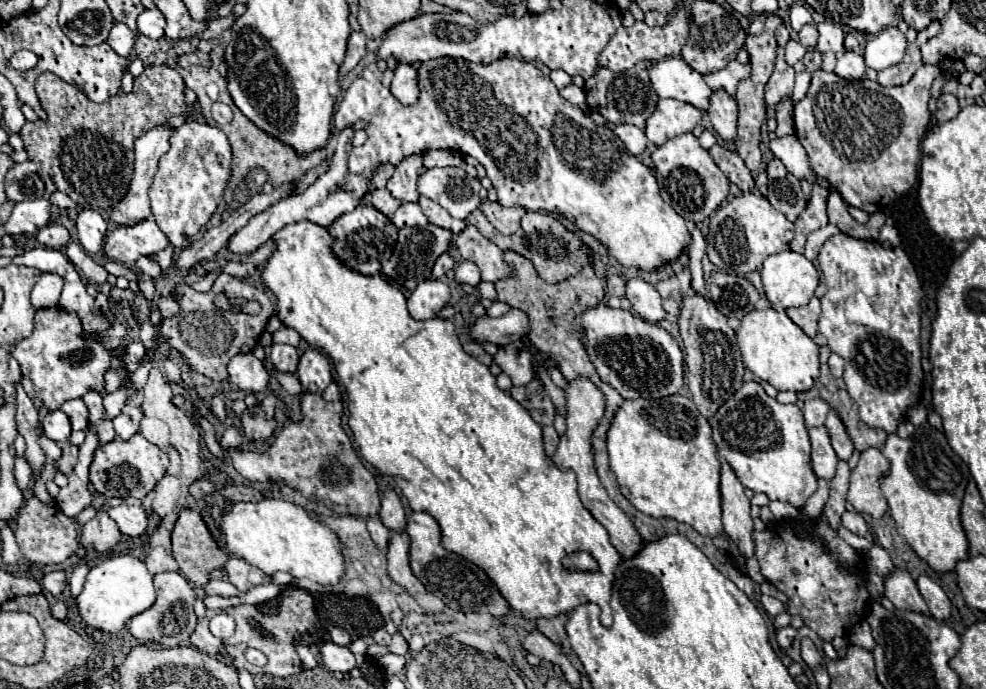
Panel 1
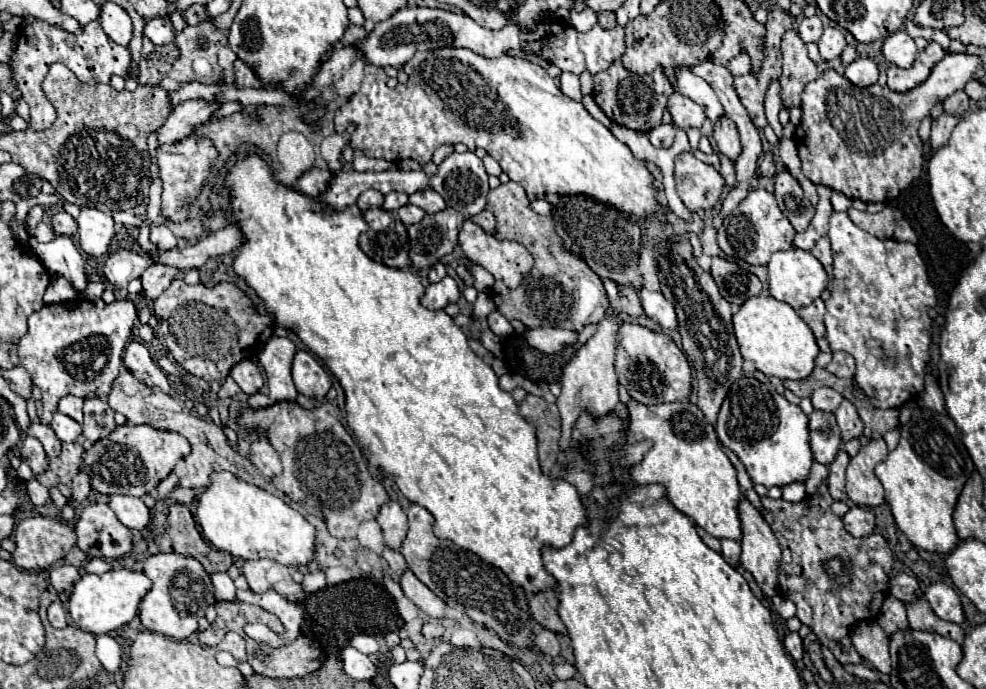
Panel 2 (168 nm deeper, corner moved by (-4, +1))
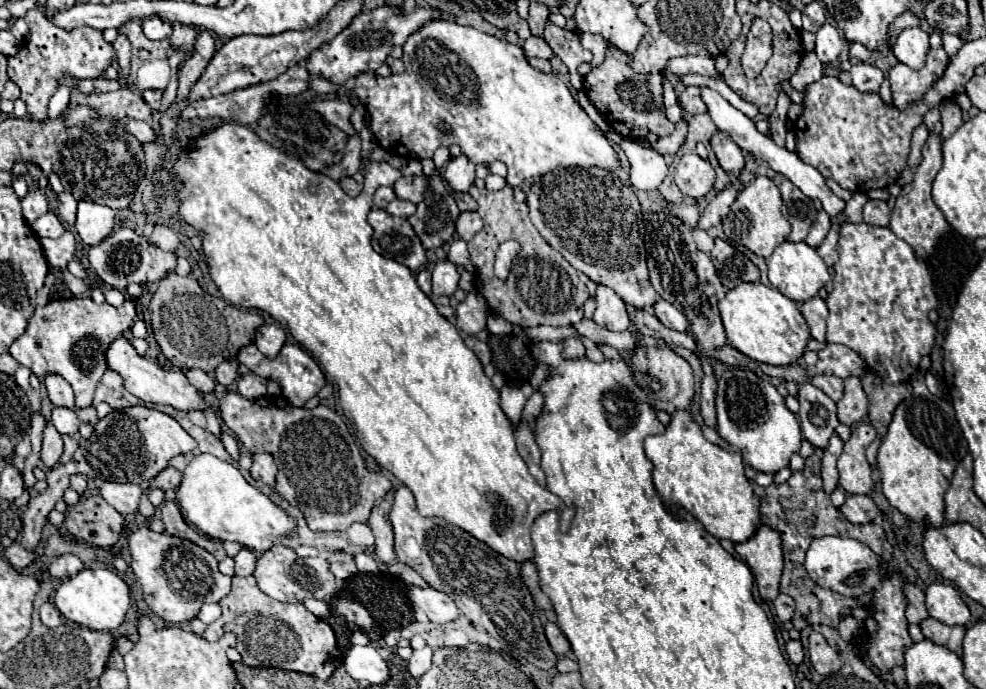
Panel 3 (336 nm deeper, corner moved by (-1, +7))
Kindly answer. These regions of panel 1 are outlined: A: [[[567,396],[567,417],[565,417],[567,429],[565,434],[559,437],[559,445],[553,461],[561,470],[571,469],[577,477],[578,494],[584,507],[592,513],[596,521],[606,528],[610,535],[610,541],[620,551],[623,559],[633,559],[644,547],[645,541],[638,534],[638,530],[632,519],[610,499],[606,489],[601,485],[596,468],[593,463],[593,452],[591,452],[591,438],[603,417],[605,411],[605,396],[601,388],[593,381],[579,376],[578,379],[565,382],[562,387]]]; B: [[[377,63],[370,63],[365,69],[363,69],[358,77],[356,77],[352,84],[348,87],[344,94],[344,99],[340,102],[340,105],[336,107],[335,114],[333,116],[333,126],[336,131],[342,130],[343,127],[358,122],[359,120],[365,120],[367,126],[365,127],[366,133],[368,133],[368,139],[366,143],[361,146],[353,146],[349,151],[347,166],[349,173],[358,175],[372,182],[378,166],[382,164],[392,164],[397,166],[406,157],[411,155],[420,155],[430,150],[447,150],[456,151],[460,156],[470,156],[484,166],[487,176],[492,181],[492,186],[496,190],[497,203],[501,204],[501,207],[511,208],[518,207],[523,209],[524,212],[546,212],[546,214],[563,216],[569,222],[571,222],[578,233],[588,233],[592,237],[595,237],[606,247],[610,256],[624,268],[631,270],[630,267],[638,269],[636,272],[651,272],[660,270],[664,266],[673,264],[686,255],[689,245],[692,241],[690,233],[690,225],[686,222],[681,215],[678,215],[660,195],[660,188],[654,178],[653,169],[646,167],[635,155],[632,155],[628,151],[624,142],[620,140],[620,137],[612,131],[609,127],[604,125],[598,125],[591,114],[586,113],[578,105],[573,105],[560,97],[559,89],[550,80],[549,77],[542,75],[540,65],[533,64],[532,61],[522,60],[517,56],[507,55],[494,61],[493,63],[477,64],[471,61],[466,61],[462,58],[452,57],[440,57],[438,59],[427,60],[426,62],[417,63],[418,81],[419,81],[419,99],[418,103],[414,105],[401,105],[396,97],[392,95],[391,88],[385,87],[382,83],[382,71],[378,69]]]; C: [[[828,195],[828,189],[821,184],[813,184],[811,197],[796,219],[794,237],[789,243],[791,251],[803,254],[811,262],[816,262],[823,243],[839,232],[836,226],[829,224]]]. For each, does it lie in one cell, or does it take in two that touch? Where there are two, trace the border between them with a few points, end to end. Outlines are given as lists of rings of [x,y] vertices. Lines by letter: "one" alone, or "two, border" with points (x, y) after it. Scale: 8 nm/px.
A: one
B: one
C: two, border (828, 224), (814, 230), (806, 238), (803, 253)

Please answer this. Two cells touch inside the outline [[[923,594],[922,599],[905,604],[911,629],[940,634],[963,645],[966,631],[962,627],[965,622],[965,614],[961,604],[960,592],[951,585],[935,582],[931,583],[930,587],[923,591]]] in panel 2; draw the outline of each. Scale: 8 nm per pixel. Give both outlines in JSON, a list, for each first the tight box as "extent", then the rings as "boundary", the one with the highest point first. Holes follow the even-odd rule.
[{"extent":[923,582,965,625],"boundary":[[[935,582],[931,583],[930,587],[923,591],[923,594],[938,618],[963,625],[965,614],[961,604],[960,592],[956,588],[943,582]]]},{"extent":[905,597,966,645],"boundary":[[[925,597],[910,604],[905,604],[905,606],[911,629],[940,634],[963,645],[966,635],[965,629],[954,622],[947,622],[947,620],[938,618]]]}]

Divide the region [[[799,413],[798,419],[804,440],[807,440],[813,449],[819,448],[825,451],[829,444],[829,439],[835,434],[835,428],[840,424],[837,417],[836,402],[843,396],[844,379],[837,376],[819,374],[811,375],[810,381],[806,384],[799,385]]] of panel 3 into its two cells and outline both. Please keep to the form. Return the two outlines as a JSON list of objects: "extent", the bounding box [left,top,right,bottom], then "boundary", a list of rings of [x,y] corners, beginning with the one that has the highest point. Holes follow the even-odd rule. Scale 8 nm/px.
[{"extent":[810,374,844,402],"boundary":[[[819,374],[811,375],[810,383],[819,388],[831,398],[831,400],[838,402],[843,396],[844,379],[837,378],[837,376]]]},{"extent":[796,381,840,451],"boundary":[[[810,381],[799,385],[798,391],[799,395],[796,396],[800,405],[798,419],[803,439],[807,440],[813,446],[813,449],[819,448],[825,451],[829,444],[829,439],[835,434],[836,426],[840,424],[837,417],[836,402],[831,400],[825,392],[815,388]]]}]

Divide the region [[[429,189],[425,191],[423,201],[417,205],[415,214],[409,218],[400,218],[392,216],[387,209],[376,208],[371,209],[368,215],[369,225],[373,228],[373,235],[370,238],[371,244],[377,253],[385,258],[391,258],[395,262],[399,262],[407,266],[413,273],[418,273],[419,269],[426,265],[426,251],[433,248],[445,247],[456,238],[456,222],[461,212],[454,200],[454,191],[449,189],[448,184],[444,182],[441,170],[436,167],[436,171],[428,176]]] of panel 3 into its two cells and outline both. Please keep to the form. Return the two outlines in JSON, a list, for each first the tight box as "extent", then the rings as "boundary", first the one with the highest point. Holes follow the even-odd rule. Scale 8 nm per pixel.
[{"extent":[406,167,461,251],"boundary":[[[436,167],[436,171],[428,176],[429,189],[425,191],[423,201],[417,205],[415,214],[406,218],[411,224],[415,234],[419,238],[425,251],[433,248],[445,247],[456,238],[456,222],[461,212],[454,200],[454,191],[449,189],[444,182],[441,170]]]},{"extent":[368,207,426,273],"boundary":[[[374,207],[368,222],[373,228],[371,244],[377,253],[407,266],[413,273],[426,265],[426,251],[406,218]]]}]

